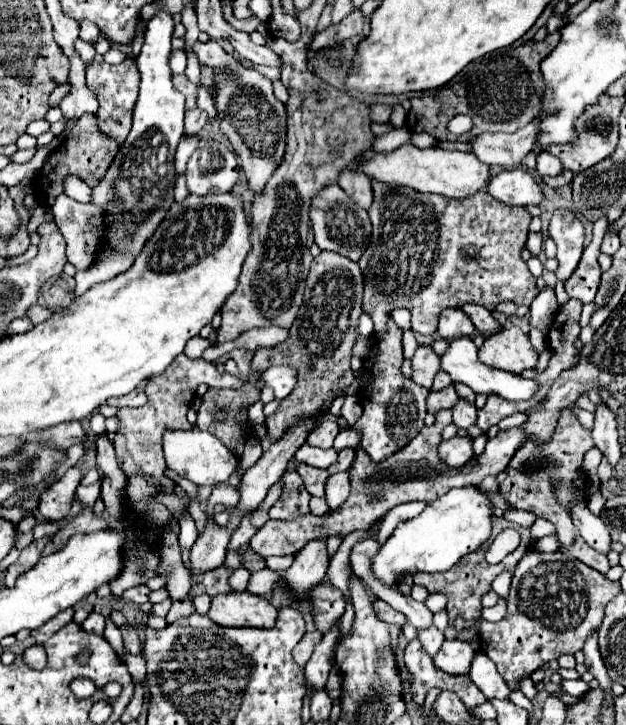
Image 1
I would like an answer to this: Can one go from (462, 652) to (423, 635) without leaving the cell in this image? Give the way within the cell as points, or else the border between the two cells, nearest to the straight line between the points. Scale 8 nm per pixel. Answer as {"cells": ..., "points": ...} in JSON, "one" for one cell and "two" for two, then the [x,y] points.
{"cells":"two","points":[[432,657],[435,657],[437,655],[437,652],[439,652],[440,647],[443,645],[443,642],[445,642],[446,639]]}

